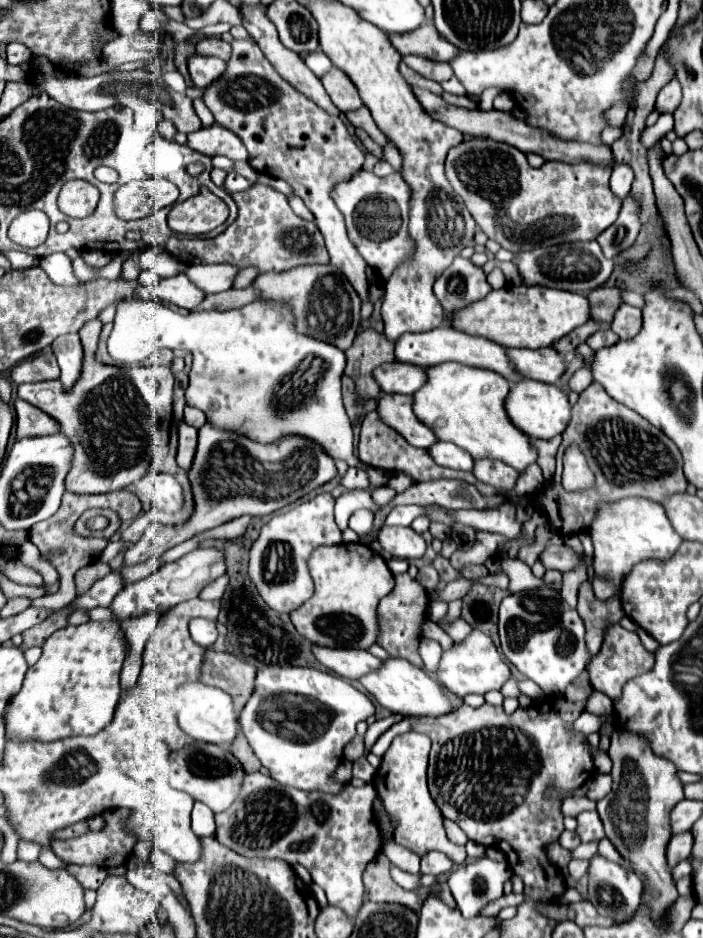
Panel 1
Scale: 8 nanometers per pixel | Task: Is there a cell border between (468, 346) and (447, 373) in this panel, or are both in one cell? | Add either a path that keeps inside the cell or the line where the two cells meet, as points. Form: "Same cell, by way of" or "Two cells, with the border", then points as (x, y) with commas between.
Two cells, with the border (427, 369), (436, 367), (438, 364), (456, 361), (469, 367), (493, 370), (501, 374), (511, 385)

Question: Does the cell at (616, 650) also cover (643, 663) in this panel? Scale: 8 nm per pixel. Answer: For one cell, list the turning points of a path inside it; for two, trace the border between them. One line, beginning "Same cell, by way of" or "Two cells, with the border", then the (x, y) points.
Same cell, by way of (631, 647)

